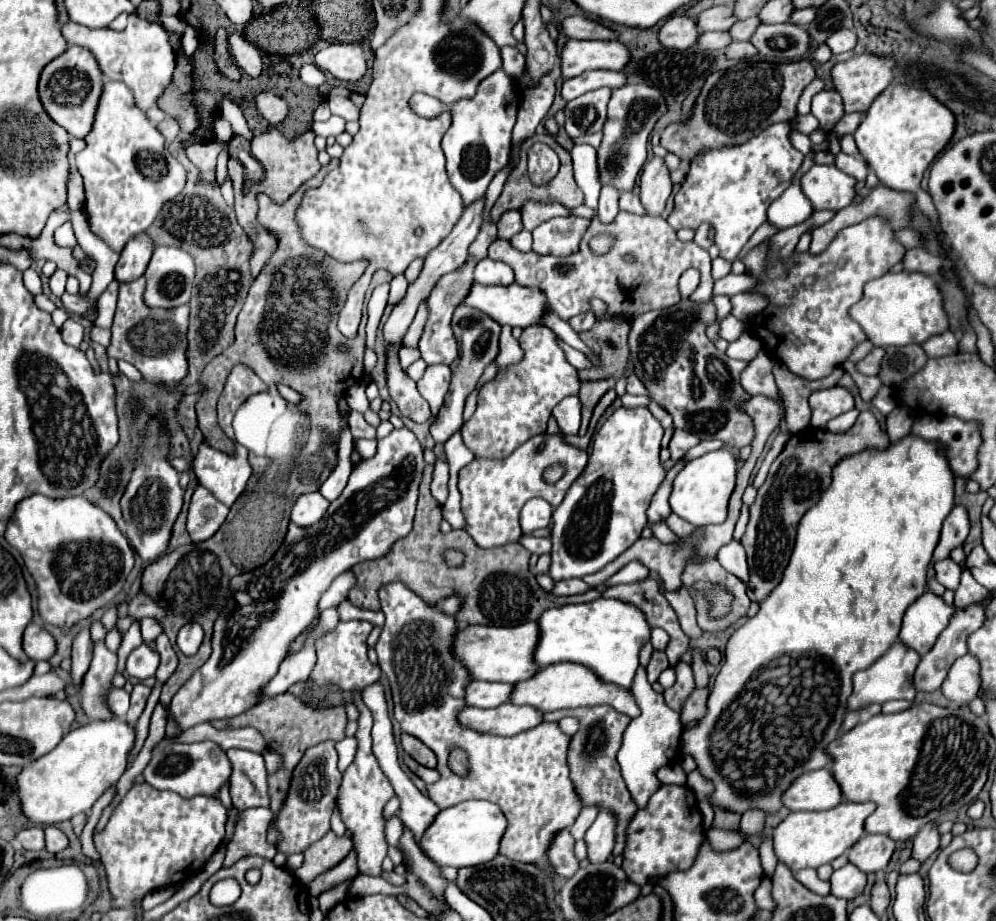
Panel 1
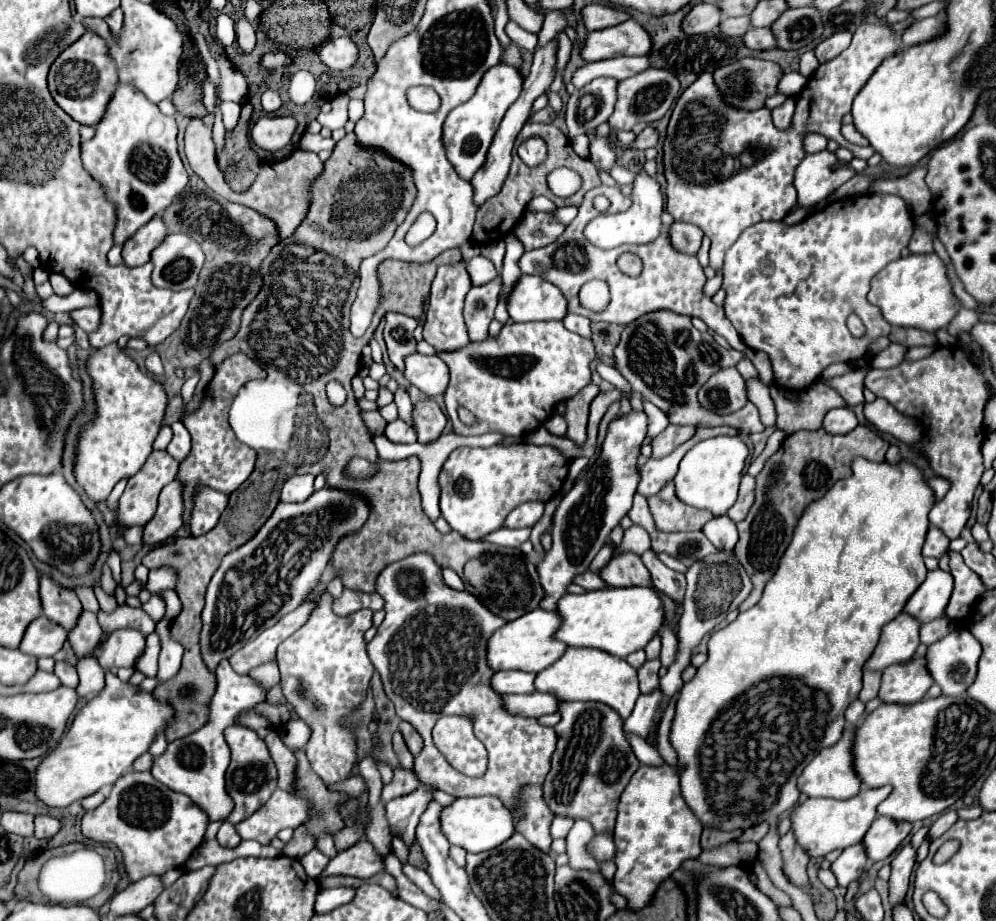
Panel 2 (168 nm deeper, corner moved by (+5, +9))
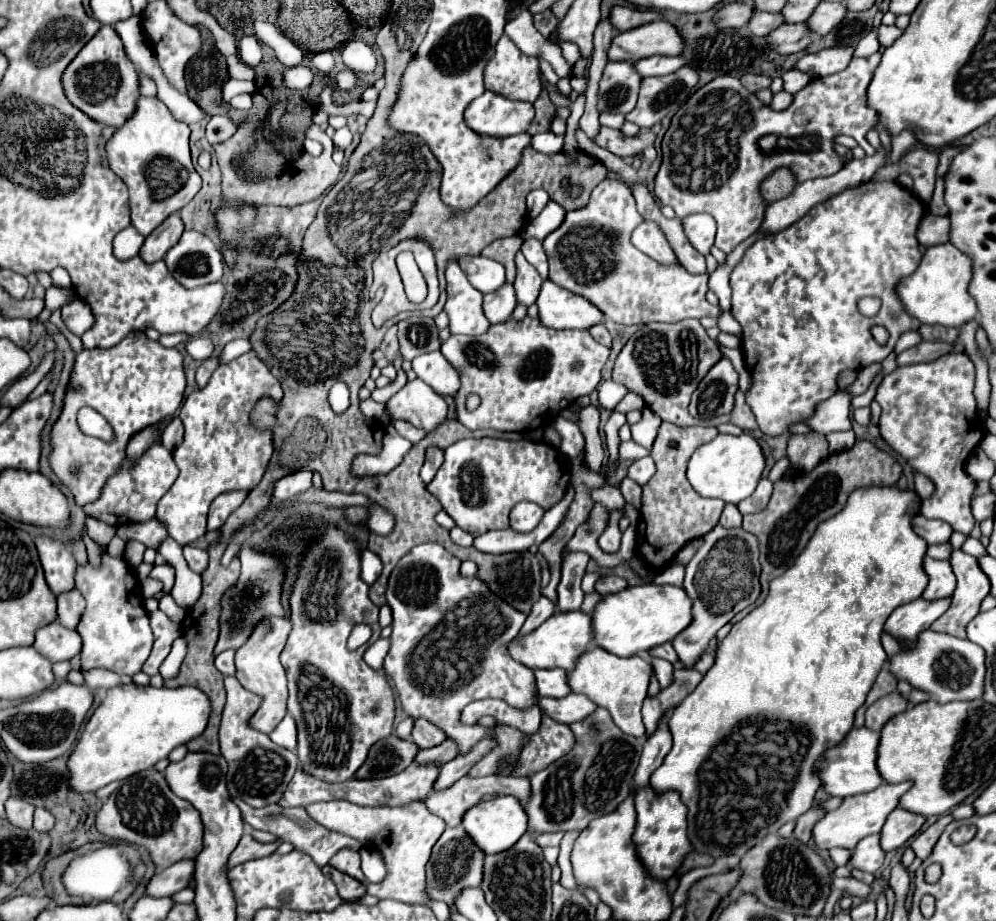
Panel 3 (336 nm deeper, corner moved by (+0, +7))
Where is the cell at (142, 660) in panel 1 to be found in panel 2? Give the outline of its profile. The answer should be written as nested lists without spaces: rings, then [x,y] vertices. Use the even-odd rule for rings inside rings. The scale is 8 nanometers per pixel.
[[[118,629],[112,631],[108,641],[98,645],[94,653],[98,655],[98,661],[102,667],[114,669],[114,667],[134,667],[134,659],[144,649],[144,635],[134,629]]]

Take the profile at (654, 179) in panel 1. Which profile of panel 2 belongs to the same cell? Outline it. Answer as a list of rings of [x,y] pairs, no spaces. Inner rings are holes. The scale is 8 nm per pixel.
[[[640,169],[634,177],[632,207],[620,215],[598,215],[586,225],[584,237],[588,239],[588,243],[600,249],[612,249],[624,243],[650,243],[662,231],[662,221],[660,221],[662,211],[664,211],[664,199],[660,193],[660,183],[656,181],[656,177],[650,177],[644,169]]]

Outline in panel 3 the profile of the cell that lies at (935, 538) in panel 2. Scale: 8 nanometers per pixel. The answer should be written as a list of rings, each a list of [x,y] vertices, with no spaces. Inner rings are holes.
[[[917,513],[913,517],[913,529],[917,535],[921,535],[927,543],[945,543],[949,541],[953,529],[949,527],[949,523],[941,523],[941,519],[925,519],[921,513]]]

